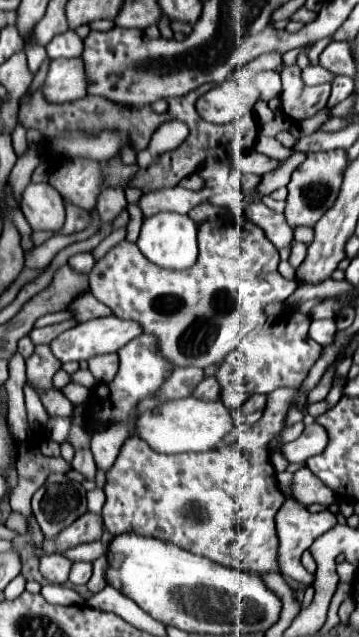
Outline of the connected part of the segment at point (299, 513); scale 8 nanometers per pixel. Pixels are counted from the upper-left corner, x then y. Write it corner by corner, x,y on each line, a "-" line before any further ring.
285,500
285,504
279,508
279,512
275,516
275,522
277,522
277,536
279,536
277,562
279,562
279,568
281,568
281,574
289,576
289,578
293,578
297,582
303,582
305,586
313,586
315,576
301,566
300,558
303,552
315,542
315,538
319,538
323,532
327,532
329,528
335,526
335,522
337,522
335,514
331,510
309,512
303,504
299,504
295,500

